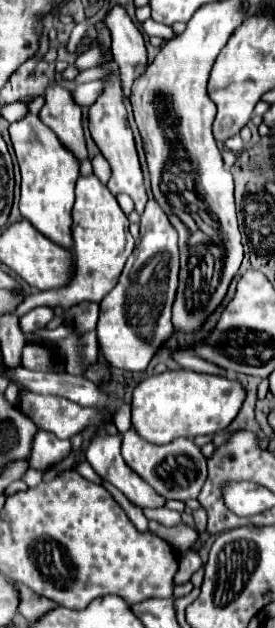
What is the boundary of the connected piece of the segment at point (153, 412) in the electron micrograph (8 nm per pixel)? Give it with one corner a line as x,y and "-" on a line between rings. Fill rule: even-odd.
165,370
137,384
131,402
133,428
153,444
167,444
169,440
201,434
217,434
225,430
239,414
247,390
239,380
229,380
217,374
199,374
193,370

